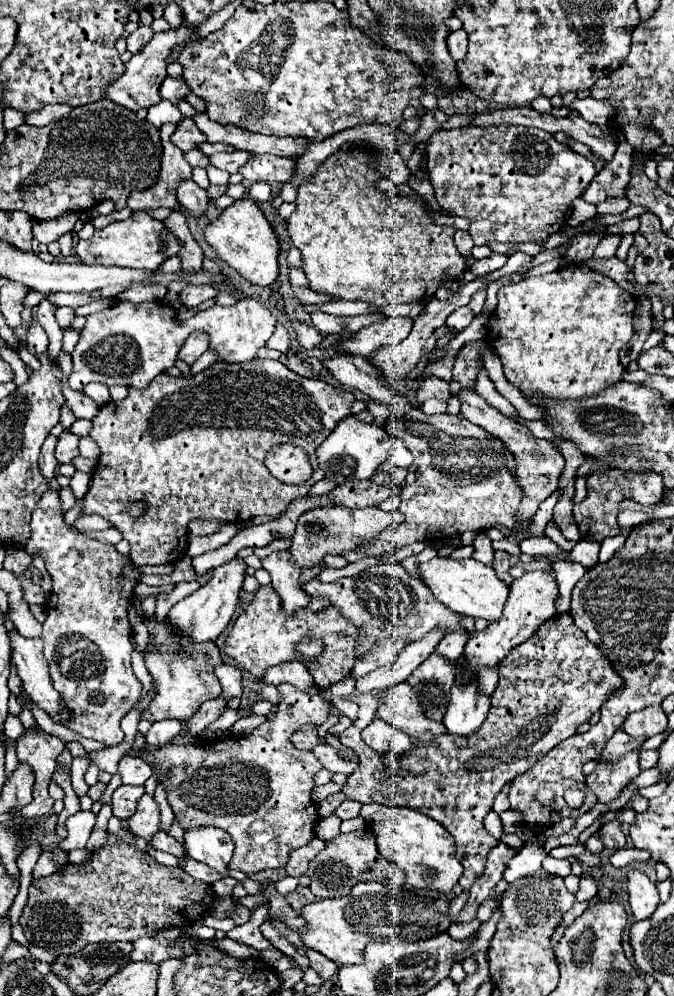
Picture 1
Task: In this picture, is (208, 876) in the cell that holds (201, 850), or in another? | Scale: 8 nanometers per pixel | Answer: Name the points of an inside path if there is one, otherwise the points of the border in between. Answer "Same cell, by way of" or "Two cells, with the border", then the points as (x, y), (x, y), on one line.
Two cells, with the border (186, 855), (196, 861), (209, 865), (220, 874), (221, 878)

